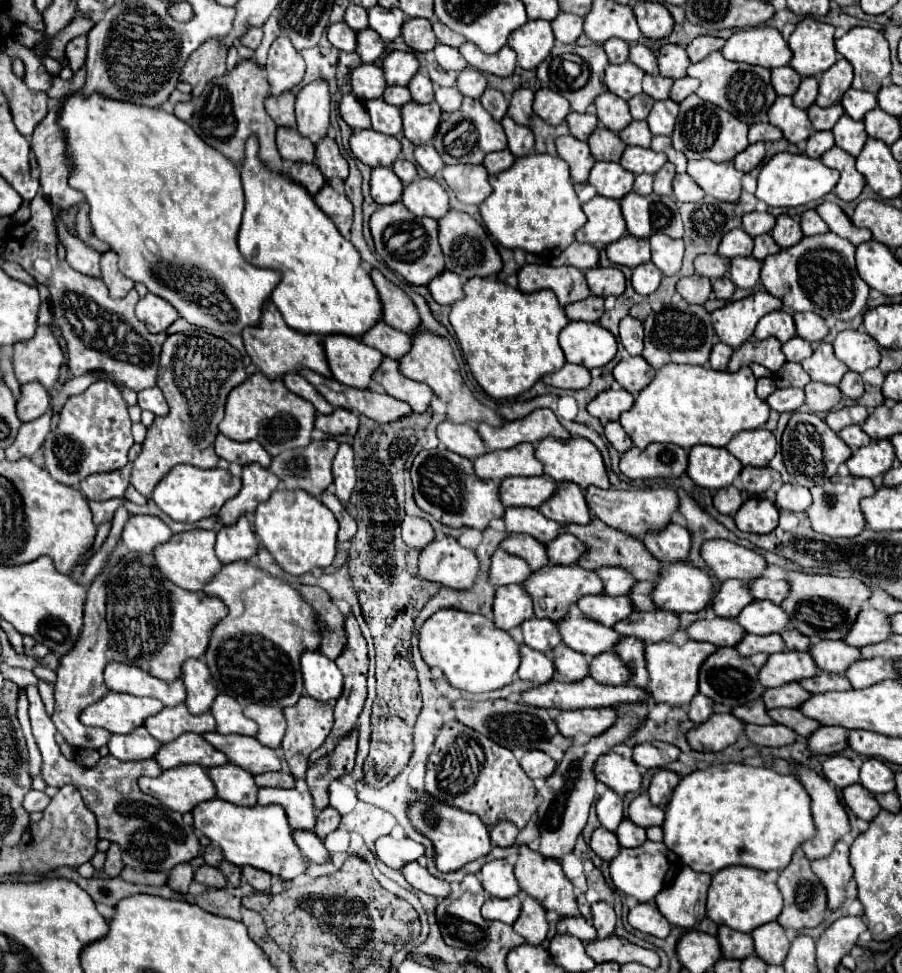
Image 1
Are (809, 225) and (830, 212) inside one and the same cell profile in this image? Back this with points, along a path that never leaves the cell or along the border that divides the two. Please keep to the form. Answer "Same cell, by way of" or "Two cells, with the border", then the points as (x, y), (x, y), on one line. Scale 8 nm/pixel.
Two cells, with the border (815, 209), (818, 212), (818, 215), (820, 215), (820, 217), (826, 222), (826, 225), (828, 225), (829, 230)

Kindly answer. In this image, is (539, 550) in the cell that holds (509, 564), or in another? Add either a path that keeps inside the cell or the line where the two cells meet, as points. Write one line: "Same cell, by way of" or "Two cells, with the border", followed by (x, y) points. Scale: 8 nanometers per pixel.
Two cells, with the border (499, 548), (524, 559), (533, 571)

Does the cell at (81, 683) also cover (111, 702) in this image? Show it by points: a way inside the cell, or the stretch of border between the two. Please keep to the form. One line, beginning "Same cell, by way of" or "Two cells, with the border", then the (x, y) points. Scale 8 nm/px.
Two cells, with the border (109, 690), (98, 701), (83, 708), (82, 712), (79, 712), (79, 718), (84, 725), (104, 728), (111, 734)

